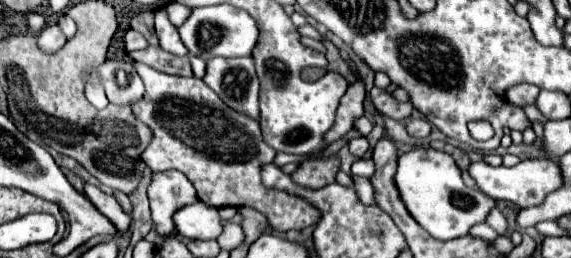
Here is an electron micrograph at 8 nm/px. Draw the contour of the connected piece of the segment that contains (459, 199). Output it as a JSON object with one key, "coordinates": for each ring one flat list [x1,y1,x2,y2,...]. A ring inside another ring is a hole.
{"coordinates":[[411,148,397,160,395,186,409,214,437,240,453,240,469,234,469,228,483,222,487,212,495,206,495,200,475,192,463,184,461,170,455,160,441,150,433,148]]}

